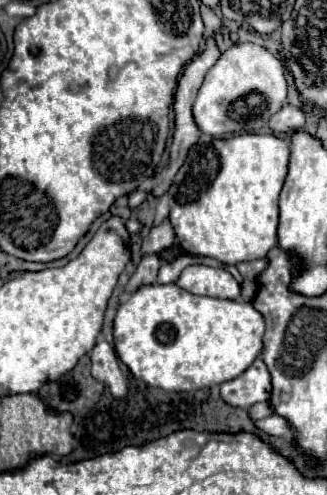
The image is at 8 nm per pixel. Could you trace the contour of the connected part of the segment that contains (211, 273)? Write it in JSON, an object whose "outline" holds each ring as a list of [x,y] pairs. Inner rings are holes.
{"outline":[[[191,265],[187,267],[177,285],[193,295],[207,295],[219,299],[239,299],[239,283],[227,269]]]}

